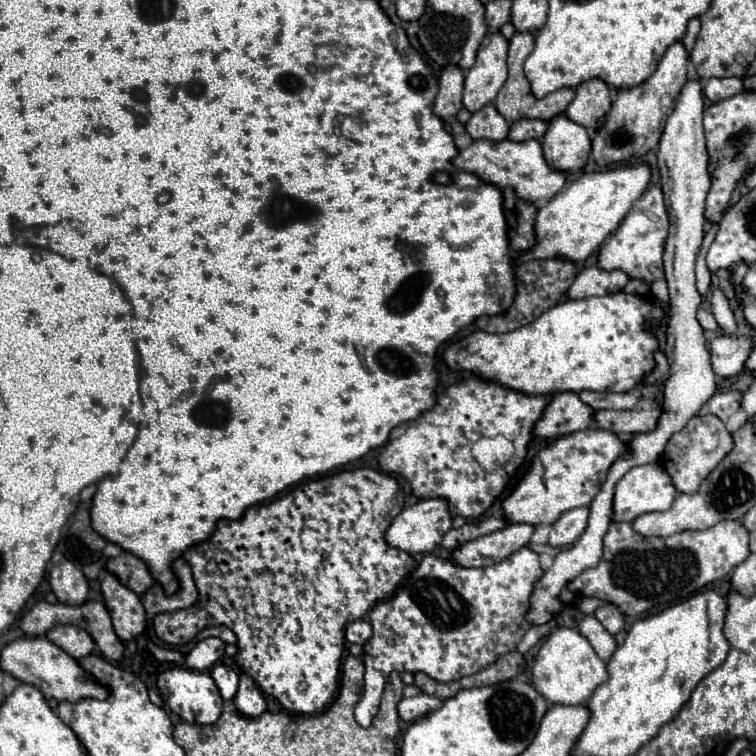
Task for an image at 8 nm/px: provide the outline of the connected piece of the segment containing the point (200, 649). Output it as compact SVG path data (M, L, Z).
M208 637L200 641L188 655L186 655L186 667L194 671L206 671L216 661L220 661L226 653L226 643L218 637Z

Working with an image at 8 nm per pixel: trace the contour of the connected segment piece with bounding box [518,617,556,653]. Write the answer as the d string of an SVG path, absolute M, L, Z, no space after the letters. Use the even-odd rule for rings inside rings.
M556 617L550 619L548 623L544 623L544 625L532 625L532 627L528 629L528 633L524 635L524 639L518 643L518 651L520 651L520 653L526 653L528 649L532 649L544 635L550 633L552 627L556 627Z

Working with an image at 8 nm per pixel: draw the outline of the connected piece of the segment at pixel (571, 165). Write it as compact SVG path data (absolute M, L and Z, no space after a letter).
M564 113L550 119L548 131L542 135L540 143L548 165L564 173L582 169L590 155L588 129L570 121Z

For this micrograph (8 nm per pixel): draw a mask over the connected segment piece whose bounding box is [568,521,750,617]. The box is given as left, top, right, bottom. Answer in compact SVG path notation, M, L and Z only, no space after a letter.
M720 521L718 525L704 531L682 531L670 537L642 537L632 529L630 523L612 523L604 537L604 555L600 563L592 569L582 571L576 579L572 579L568 583L568 589L574 591L576 595L596 597L614 603L624 615L636 617L640 613L650 611L654 605L674 605L680 603L680 599L688 599L690 595L704 589L712 581L728 575L728 571L732 571L748 555L750 555L748 531L742 527L740 521Z

